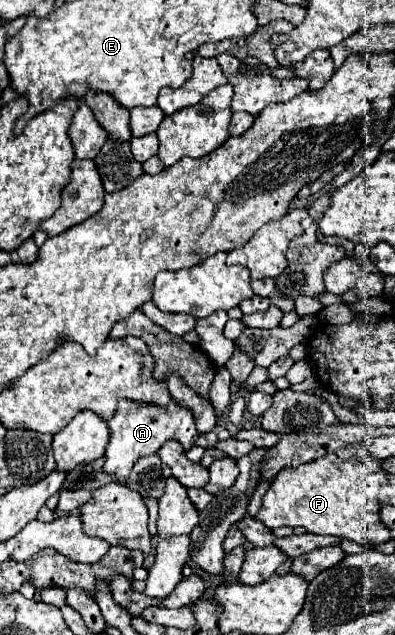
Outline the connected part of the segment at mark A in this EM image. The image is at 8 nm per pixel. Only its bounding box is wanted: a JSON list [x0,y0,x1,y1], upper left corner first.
[105,399,199,483]

